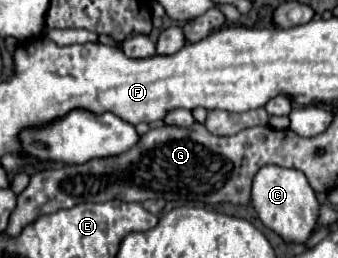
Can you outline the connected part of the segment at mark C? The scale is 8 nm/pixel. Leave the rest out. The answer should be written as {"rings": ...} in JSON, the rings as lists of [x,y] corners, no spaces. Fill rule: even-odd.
{"rings":[[[275,164],[263,166],[253,178],[251,204],[259,214],[259,220],[267,228],[277,232],[285,242],[305,242],[313,234],[317,214],[319,214],[319,202],[307,178],[303,178],[303,172],[299,170],[283,168]]]}

